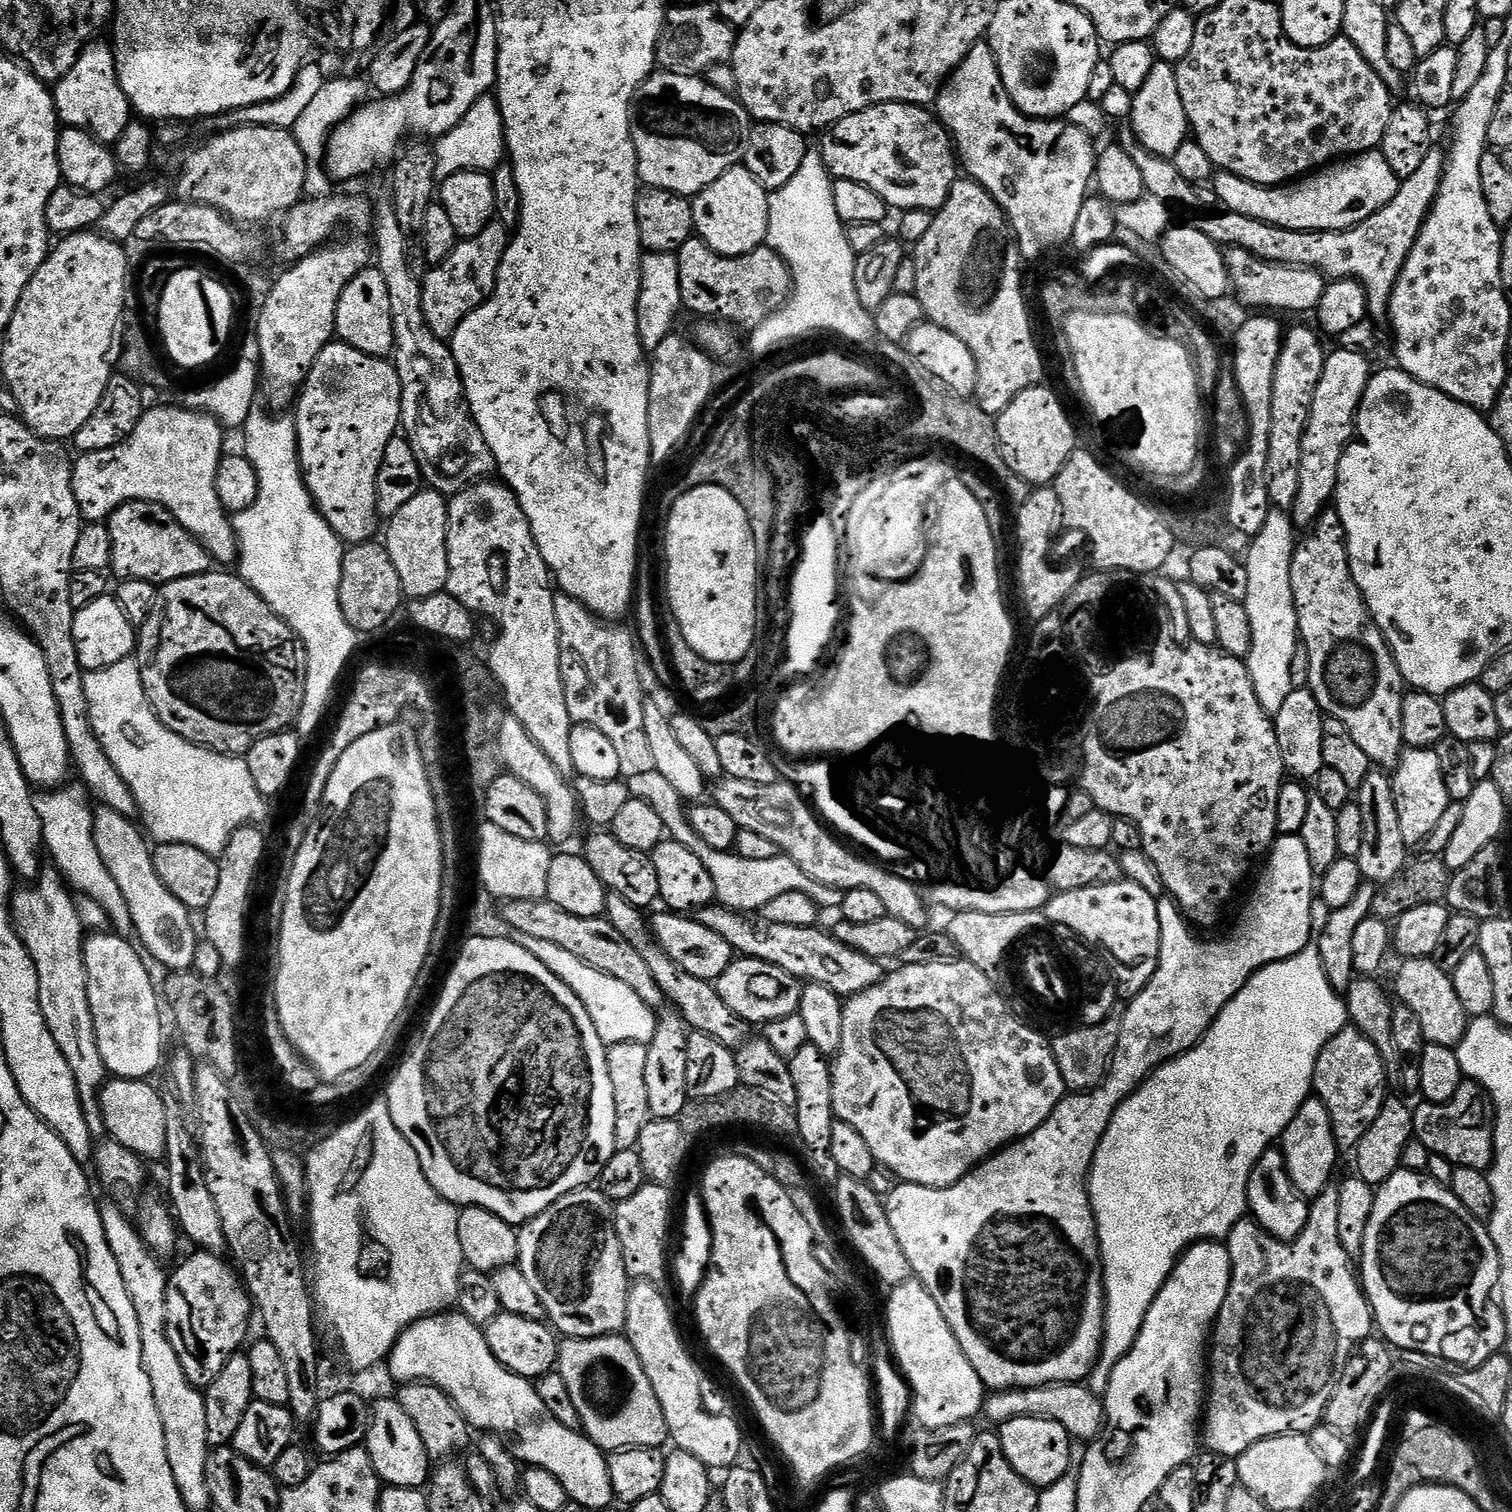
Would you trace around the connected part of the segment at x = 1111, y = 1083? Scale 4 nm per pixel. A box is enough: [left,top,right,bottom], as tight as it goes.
[884,834,1318,1390]

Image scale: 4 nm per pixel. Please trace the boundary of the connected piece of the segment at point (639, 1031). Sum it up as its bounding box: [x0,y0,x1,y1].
[515,934,657,1046]

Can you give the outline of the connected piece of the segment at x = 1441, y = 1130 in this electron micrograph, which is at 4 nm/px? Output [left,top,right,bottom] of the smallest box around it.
[1412,1079,1496,1173]

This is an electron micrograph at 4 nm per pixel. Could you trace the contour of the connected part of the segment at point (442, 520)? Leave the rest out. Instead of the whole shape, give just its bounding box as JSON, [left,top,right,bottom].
[387,490,448,599]

